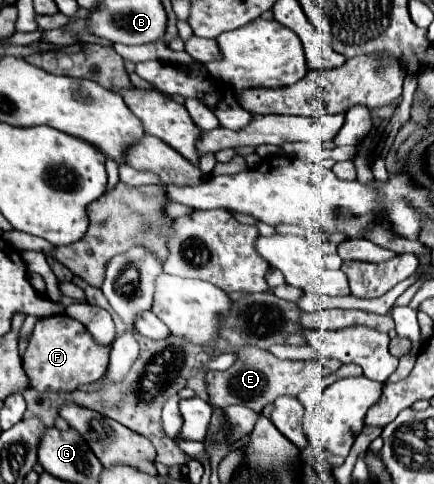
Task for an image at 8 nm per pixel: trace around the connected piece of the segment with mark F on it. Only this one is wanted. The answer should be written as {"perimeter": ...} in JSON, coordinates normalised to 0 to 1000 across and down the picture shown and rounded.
{"perimeter":[[[154,651],[90,659],[53,742],[53,762],[71,783],[71,800],[85,808],[173,808],[187,795],[228,787],[242,775],[247,754],[251,717],[224,713],[210,688]]]}

